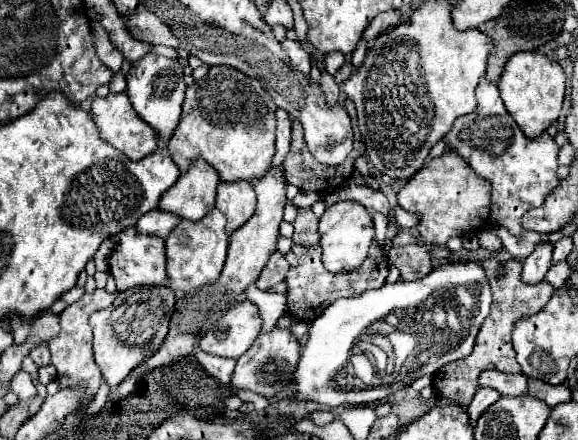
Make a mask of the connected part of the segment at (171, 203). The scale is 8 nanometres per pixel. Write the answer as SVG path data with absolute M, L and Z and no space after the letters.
M204 160L192 162L188 172L180 174L176 184L162 194L158 208L184 220L200 220L214 208L214 194L220 178Z

